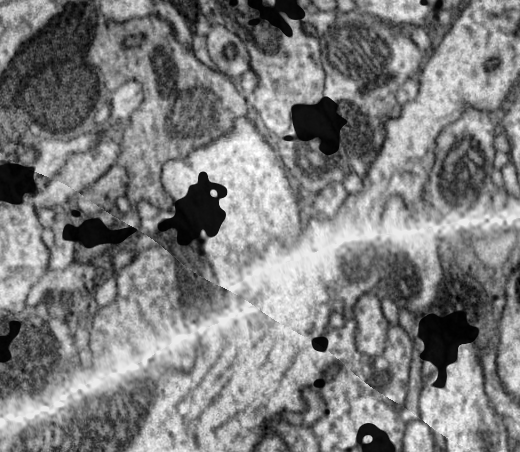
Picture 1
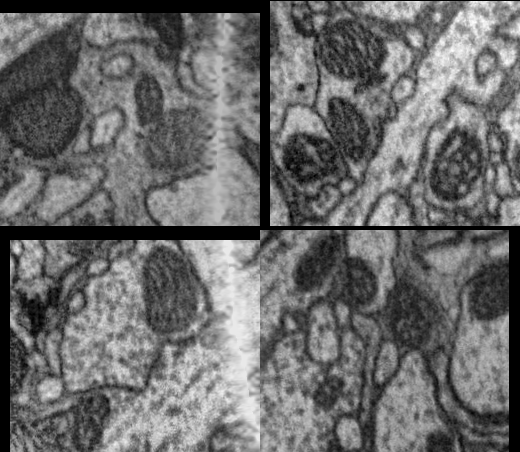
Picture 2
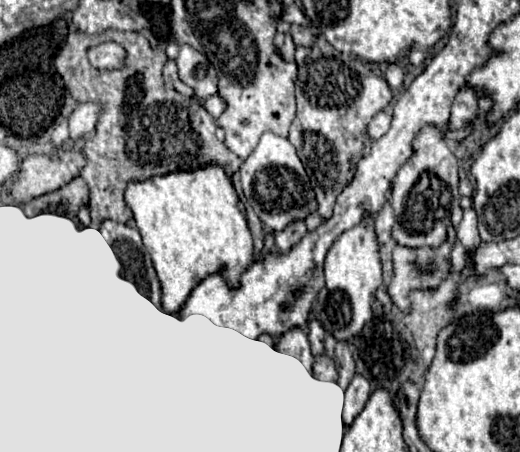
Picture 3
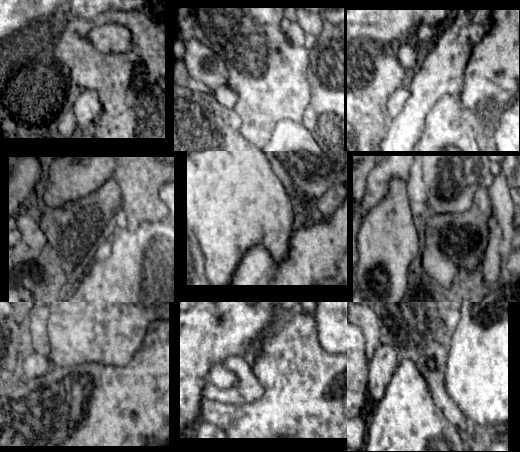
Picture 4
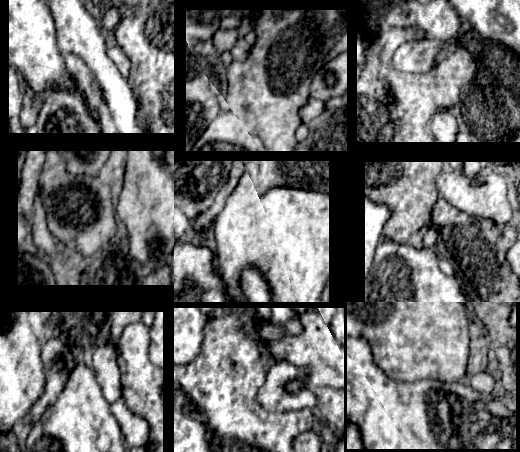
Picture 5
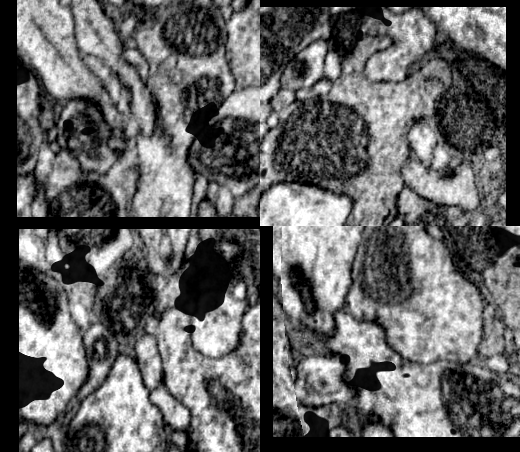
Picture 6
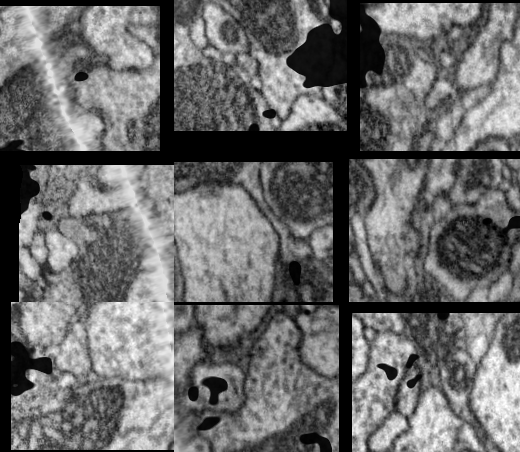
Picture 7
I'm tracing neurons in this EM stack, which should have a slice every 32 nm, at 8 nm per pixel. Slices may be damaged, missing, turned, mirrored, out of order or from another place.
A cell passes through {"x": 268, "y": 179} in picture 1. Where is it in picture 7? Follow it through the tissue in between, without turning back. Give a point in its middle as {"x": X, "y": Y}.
{"x": 228, "y": 250}

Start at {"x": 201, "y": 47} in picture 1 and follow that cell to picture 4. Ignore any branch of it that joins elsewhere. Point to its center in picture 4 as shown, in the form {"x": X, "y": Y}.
{"x": 181, "y": 74}

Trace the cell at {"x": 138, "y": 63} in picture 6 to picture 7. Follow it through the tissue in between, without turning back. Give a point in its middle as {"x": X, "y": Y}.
{"x": 442, "y": 89}

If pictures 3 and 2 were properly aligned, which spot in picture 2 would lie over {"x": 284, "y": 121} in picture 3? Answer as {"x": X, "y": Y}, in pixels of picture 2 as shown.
{"x": 310, "y": 93}

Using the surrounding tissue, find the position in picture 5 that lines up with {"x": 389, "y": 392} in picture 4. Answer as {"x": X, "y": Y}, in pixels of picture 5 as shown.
{"x": 99, "y": 392}

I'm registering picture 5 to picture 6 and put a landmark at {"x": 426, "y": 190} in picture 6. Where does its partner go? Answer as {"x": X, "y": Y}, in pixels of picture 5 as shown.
{"x": 460, "y": 202}

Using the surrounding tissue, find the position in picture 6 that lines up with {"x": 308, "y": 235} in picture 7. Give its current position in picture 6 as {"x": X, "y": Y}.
{"x": 233, "y": 198}

